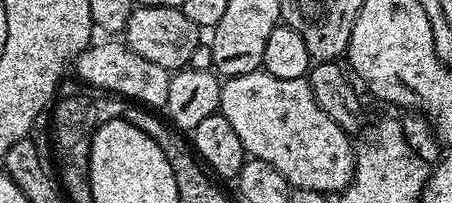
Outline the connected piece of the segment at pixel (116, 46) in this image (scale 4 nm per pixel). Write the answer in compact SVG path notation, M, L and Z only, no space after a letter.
M97 41L88 45L81 54L76 55L75 77L86 86L97 86L99 90L107 90L125 99L133 98L131 100L133 103L143 104L148 108L163 108L166 104L166 92L170 92L169 71L158 64L150 64L150 60L138 56L138 52L134 52L123 41L104 41L108 42Z

